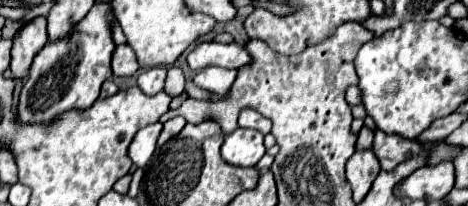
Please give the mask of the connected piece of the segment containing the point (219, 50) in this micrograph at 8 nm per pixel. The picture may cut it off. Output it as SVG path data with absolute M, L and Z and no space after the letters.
M204 41L204 43L196 43L196 47L188 55L188 65L194 71L206 69L210 65L238 69L246 63L250 63L250 55L238 43L224 45L224 43L216 43L216 41L208 41L208 43Z

